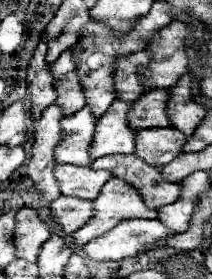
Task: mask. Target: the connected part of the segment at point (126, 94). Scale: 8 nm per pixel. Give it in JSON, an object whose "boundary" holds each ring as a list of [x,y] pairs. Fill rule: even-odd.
{"boundary":[[[136,51],[136,53],[120,57],[116,63],[118,63],[114,67],[114,93],[116,93],[116,99],[132,103],[144,91],[142,85],[140,85],[140,77],[136,75],[136,69],[140,65],[148,65],[148,53],[146,51]]]}

